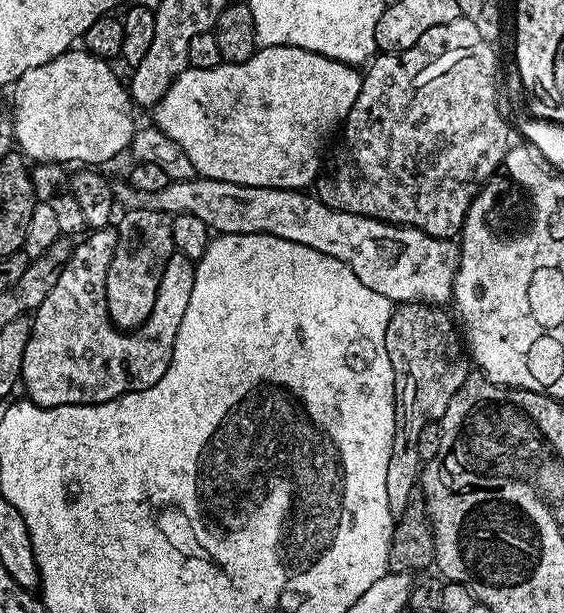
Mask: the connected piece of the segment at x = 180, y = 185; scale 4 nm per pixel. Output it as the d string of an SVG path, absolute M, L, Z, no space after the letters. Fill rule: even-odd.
M190 178L187 180L170 180L163 190L141 192L128 182L114 183L113 195L122 209L146 208L168 212L170 217L194 216L199 218L217 234L271 234L287 242L311 246L319 254L327 254L343 262L375 294L383 294L389 300L403 304L420 302L434 306L445 306L453 298L453 275L457 272L458 245L453 240L431 238L418 228L407 228L404 224L388 224L370 216L360 216L354 212L342 212L340 207L328 208L321 200L316 200L305 190L295 188L260 188L259 186L239 186L235 182Z

